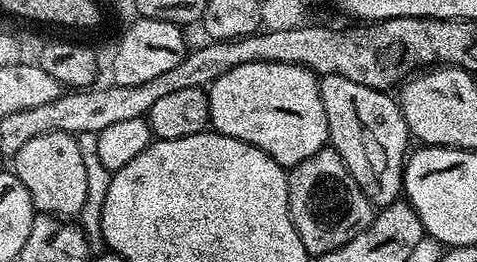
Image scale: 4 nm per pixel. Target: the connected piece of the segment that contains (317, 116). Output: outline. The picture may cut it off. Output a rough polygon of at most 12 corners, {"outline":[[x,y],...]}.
{"outline":[[240,63],[208,87],[213,132],[283,167],[330,140],[319,74]]}

